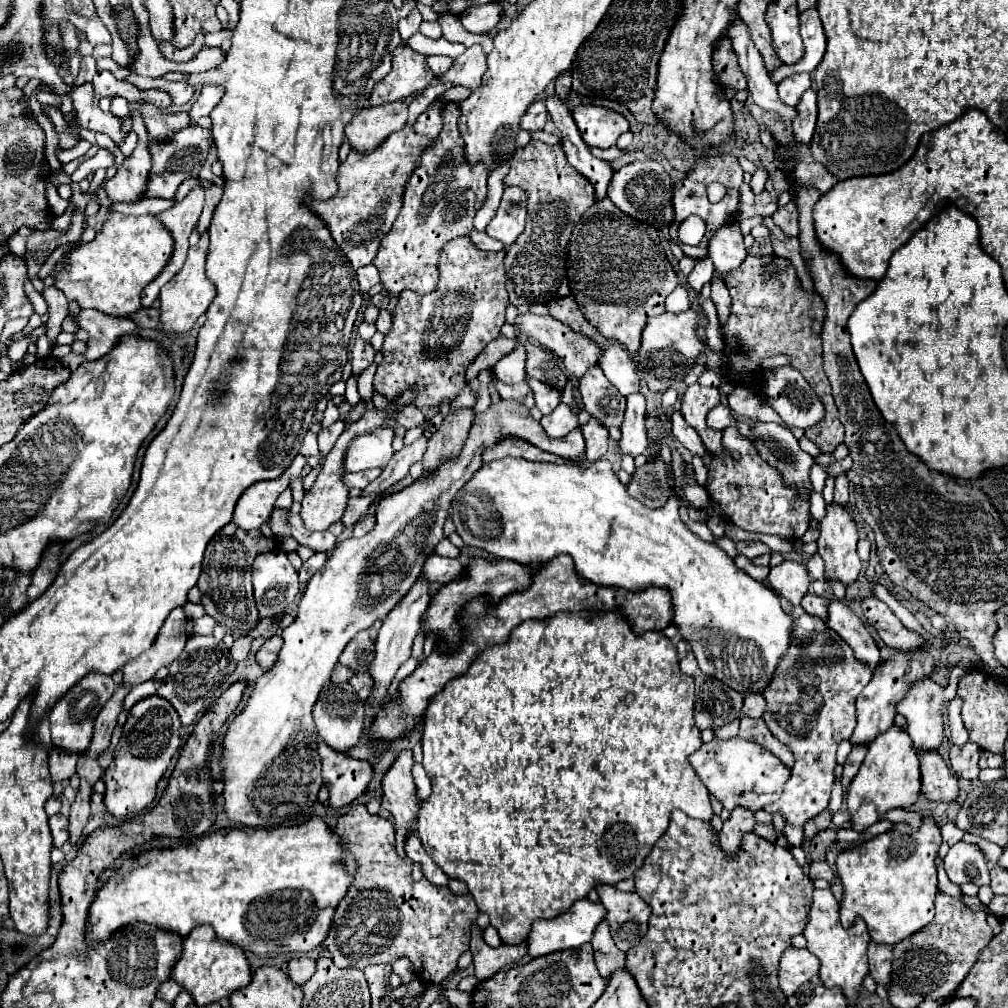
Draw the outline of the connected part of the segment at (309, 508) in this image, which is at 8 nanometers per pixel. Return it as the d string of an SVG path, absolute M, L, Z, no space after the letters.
M373 409L373 411L367 411L359 421L347 425L347 429L341 433L341 437L337 439L335 447L331 449L331 453L325 457L325 465L323 465L323 471L319 473L315 485L305 493L303 501L301 501L301 519L305 523L305 527L309 531L325 531L329 529L331 523L339 521L343 517L343 511L345 511L345 505L347 505L347 493L349 489L341 483L341 475L343 475L343 469L341 469L341 457L345 453L345 447L349 445L349 441L353 441L353 437L359 437L359 433L367 433L369 429L375 429L375 427L381 427L383 421L389 419L389 413L385 411L379 411L379 409Z

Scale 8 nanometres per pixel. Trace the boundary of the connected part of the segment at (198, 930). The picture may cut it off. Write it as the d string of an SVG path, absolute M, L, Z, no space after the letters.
M201 925L195 927L185 939L183 939L183 955L173 967L171 977L191 993L197 1005L209 1005L215 1001L221 1001L223 997L229 997L233 991L249 985L251 981L251 969L249 961L245 957L245 951L237 945L221 941L213 927Z

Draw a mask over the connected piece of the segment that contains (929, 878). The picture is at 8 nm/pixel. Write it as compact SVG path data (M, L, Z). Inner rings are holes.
M923 819L921 829L911 829L905 823L897 823L893 831L887 831L883 835L877 835L875 839L867 841L861 847L849 849L839 853L837 857L837 873L843 883L843 899L839 903L839 915L841 925L849 929L855 921L855 917L861 917L867 923L869 935L875 943L885 945L897 945L899 941L911 937L925 925L933 921L935 915L935 895L937 895L937 867L935 867L935 855L941 845L941 833L937 823L933 819Z

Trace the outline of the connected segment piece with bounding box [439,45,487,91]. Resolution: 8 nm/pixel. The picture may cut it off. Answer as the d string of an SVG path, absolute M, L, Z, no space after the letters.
M473 45L463 55L453 59L453 65L449 67L449 71L439 75L439 81L461 85L475 91L481 85L481 77L485 69L487 69L487 63L485 63L483 49L481 45Z

